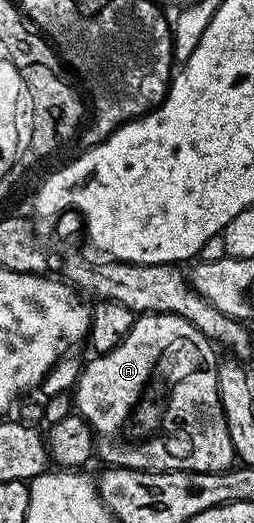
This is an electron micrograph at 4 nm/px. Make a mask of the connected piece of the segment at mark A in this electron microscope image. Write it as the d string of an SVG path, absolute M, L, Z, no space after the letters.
M143 314L133 319L131 332L111 352L90 357L81 367L81 374L77 378L76 387L71 398L75 403L76 413L87 420L93 430L93 444L96 457L105 461L106 467L118 466L132 470L190 470L191 472L219 472L230 469L234 465L233 449L231 448L231 435L227 433L227 420L223 416L221 393L217 383L217 368L219 365L218 351L214 343L199 332L193 325L174 314Z

